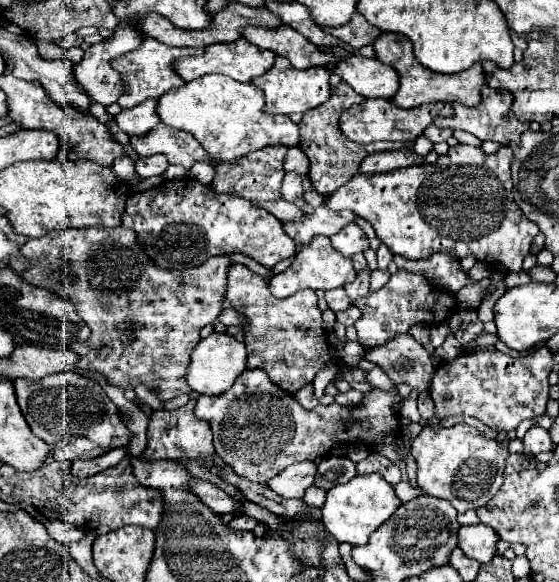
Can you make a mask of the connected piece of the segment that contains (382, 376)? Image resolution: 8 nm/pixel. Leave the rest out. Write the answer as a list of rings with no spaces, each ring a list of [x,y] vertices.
[[[374,367],[374,369],[366,371],[366,383],[370,383],[372,387],[380,387],[384,391],[390,391],[394,387],[394,383],[386,377],[386,373],[380,367]]]

